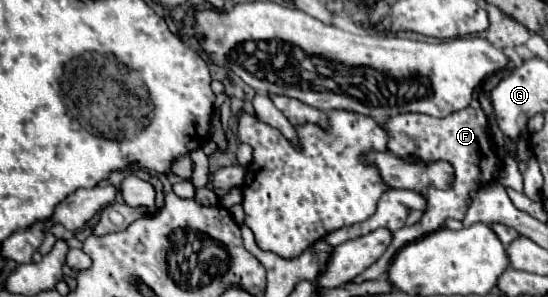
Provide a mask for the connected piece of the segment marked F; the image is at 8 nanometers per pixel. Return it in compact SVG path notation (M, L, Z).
M468 107L468 109L452 113L452 117L444 117L444 119L428 117L424 113L402 113L402 115L390 117L382 125L388 133L388 151L392 155L396 155L398 159L424 161L424 163L448 161L448 163L452 163L452 167L456 171L456 181L454 181L454 189L450 189L450 191L438 191L432 185L428 185L426 191L422 193L426 199L426 213L422 215L422 219L412 227L402 227L402 229L394 231L392 241L390 241L388 249L384 251L384 255L376 263L372 263L364 273L360 273L354 281L384 277L384 273L386 273L392 257L398 253L398 249L440 229L448 217L462 221L468 211L468 205L472 201L472 193L478 191L482 185L496 181L498 173L500 173L500 157L492 147L494 141L490 135L490 131L492 131L490 117L482 109Z

